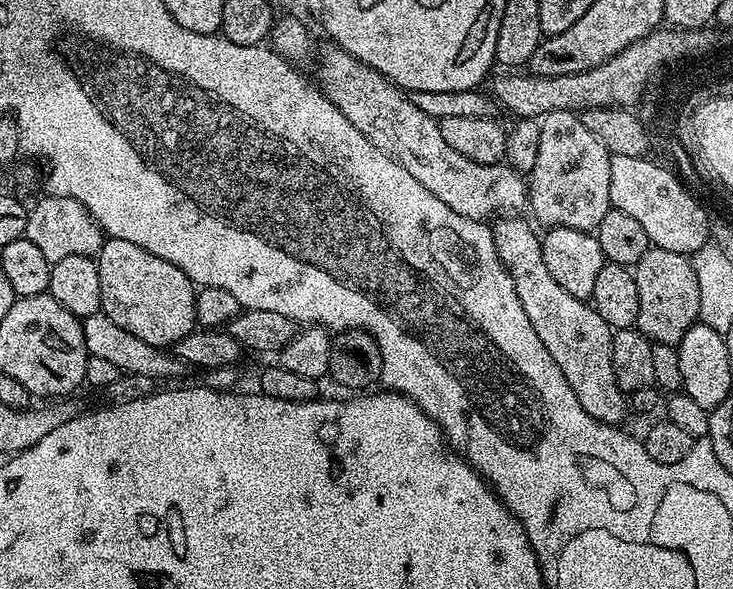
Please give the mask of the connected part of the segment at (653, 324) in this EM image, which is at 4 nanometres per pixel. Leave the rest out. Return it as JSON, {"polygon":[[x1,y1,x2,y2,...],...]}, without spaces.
{"polygon":[[649,246,646,254,634,266,638,286,638,318,634,325,653,345,679,345,680,340,690,330,690,326,700,318,700,295,698,277,688,256,674,250,662,250]]}

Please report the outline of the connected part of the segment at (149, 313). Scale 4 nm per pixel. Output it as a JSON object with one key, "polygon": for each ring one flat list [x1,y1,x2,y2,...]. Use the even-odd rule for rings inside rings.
{"polygon":[[108,238,99,250,96,265,102,278,101,309,134,338,167,349,197,327,197,289,191,278,166,258,150,254,150,250,134,246,134,242]]}

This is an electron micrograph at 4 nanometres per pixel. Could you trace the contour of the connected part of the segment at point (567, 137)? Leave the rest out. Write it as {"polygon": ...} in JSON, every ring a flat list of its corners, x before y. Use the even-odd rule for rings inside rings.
{"polygon":[[547,112,540,120,542,138,538,141,538,158,534,161,528,182,527,207,548,228,569,228,595,233,597,226,612,209,610,202,610,162,612,156,586,126,582,126,575,112]]}

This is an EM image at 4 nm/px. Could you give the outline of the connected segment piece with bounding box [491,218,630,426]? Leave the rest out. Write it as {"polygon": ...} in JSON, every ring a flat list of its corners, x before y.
{"polygon":[[500,218,491,225,494,246,498,250,498,258,508,267,510,278,514,280,514,290,518,292,518,302,522,302,522,310,526,310,526,318,530,318,530,326,534,326,534,334,542,338,542,346,550,350,550,358,558,362,558,370,570,382,570,390,578,402,582,402,582,410,590,414,599,424,613,426,623,425,624,415,629,415,630,404,626,394,616,385,614,362,612,361,612,333,614,329,609,326,587,300,574,298,574,294,566,294,558,282,550,274,546,262,542,258,541,237,527,224,524,218]]}

